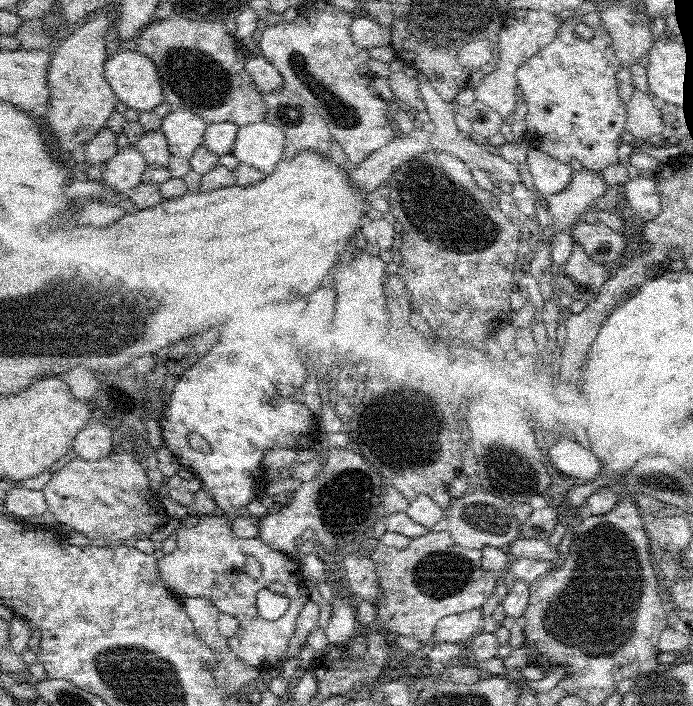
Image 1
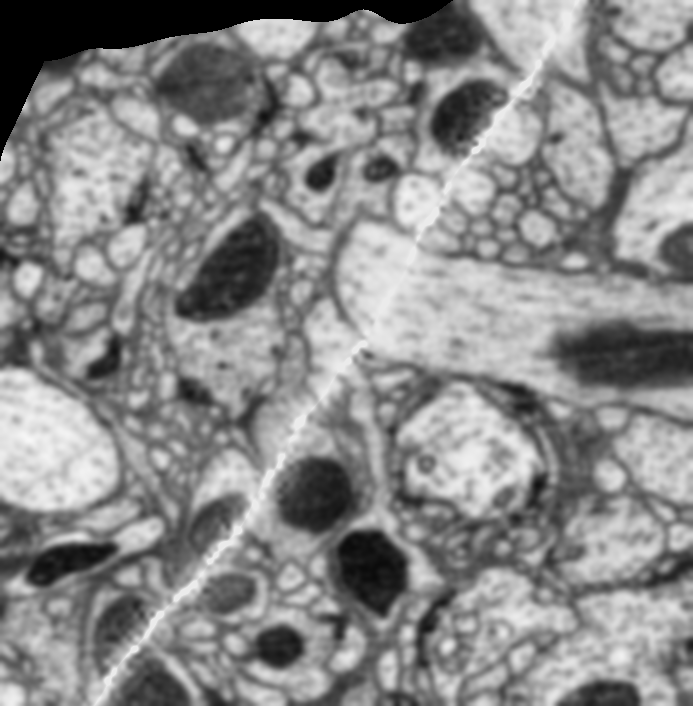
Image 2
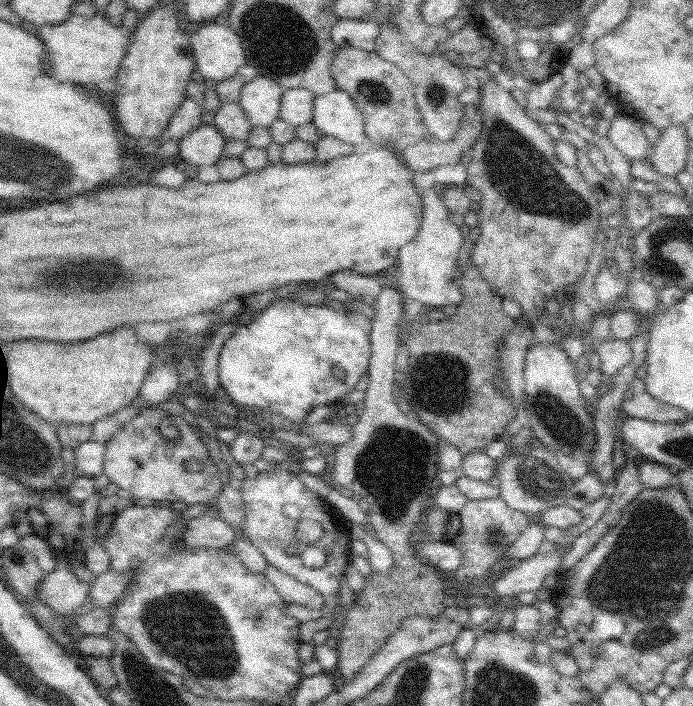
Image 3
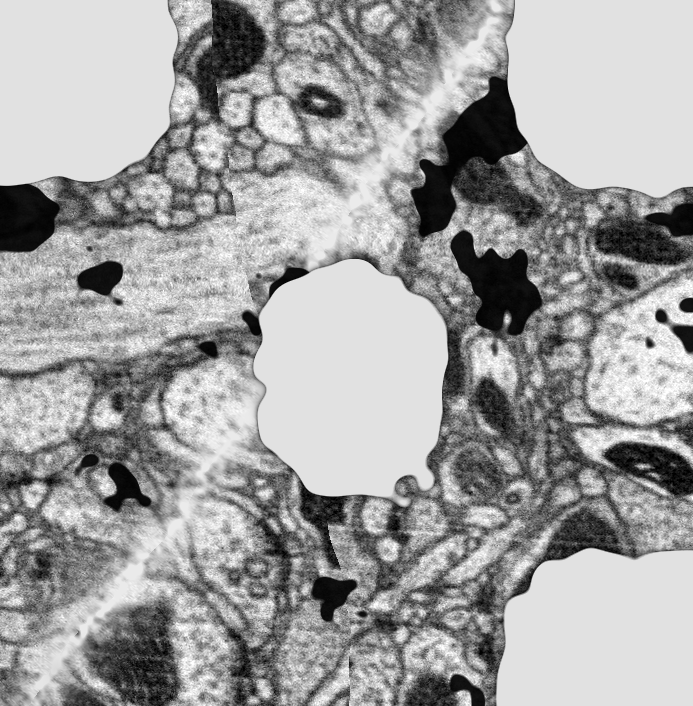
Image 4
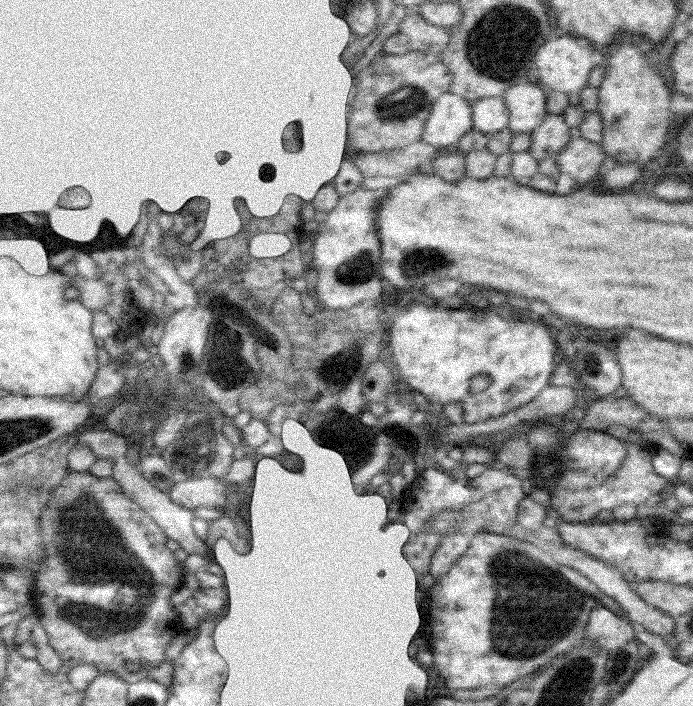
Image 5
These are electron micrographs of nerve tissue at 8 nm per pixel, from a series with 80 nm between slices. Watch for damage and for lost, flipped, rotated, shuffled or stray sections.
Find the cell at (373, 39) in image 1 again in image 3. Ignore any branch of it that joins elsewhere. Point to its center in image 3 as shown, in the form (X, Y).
(443, 6)

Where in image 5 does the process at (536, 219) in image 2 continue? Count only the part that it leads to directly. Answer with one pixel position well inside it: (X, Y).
(582, 160)

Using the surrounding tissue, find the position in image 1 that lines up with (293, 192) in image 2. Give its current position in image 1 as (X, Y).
(375, 133)

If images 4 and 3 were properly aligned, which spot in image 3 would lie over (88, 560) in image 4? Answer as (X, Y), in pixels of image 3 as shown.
(153, 520)

